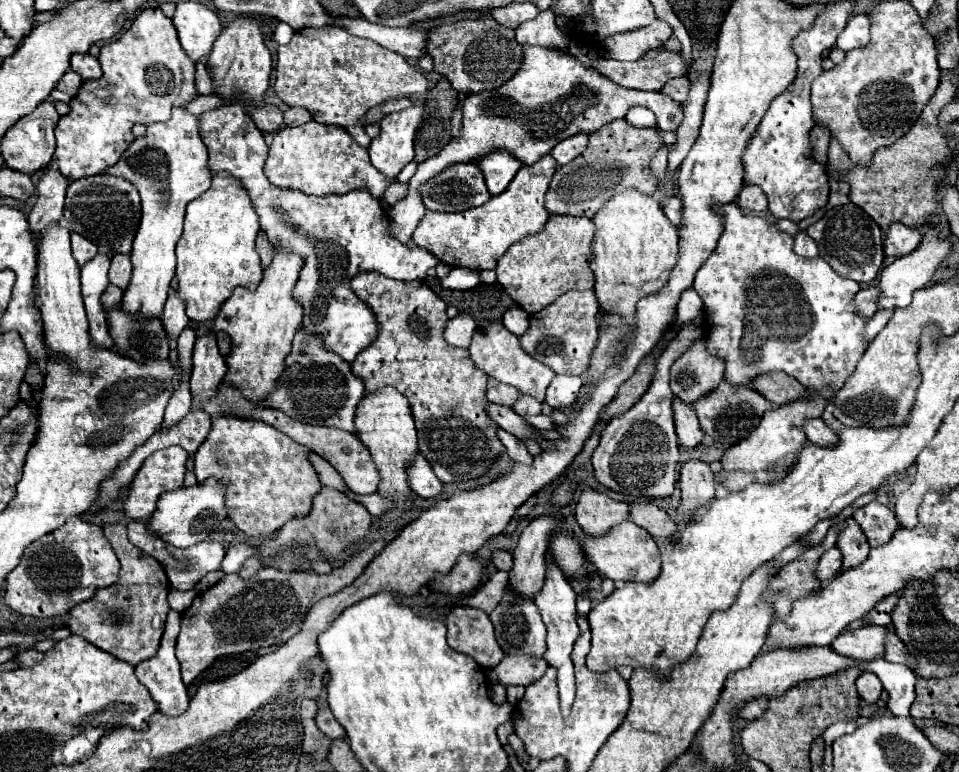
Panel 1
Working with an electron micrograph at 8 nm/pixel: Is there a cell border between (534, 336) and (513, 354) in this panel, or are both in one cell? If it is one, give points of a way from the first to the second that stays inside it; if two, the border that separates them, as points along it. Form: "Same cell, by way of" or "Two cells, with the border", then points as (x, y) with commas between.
Two cells, with the border (519, 337), (522, 348), (532, 358), (552, 368), (557, 375)

